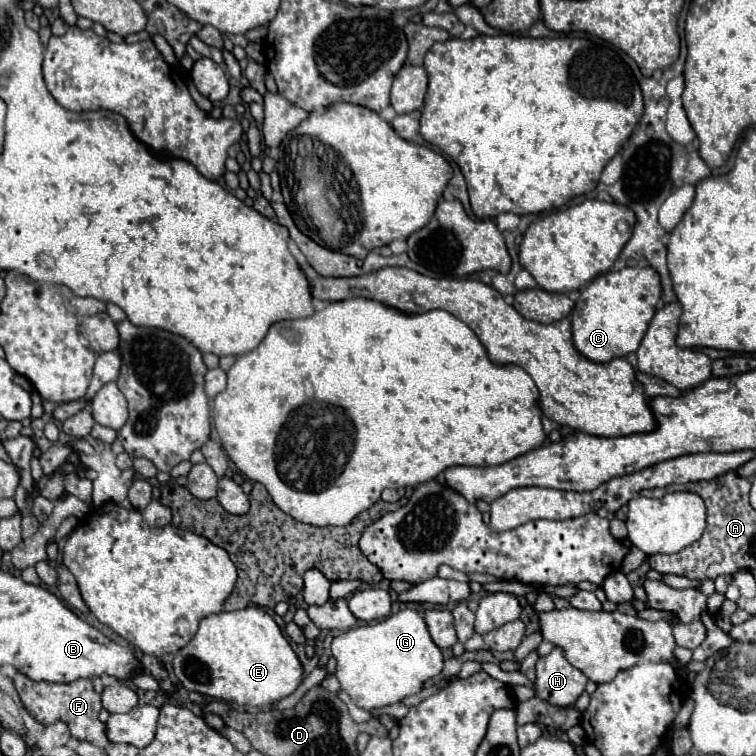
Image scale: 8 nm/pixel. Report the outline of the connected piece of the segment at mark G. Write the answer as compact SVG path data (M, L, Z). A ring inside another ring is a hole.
M412 608L403 609L403 611L399 611L395 615L389 615L387 619L377 621L377 623L367 623L367 625L353 627L353 629L333 637L331 653L337 661L335 675L341 683L341 689L349 693L351 701L357 707L367 709L367 711L387 707L387 705L393 705L393 703L401 703L405 697L419 693L423 689L425 681L439 675L441 669L443 669L441 649L433 643L423 617Z

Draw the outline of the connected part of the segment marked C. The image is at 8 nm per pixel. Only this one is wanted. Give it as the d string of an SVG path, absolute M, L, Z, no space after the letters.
M623 267L595 277L575 303L571 325L573 343L581 355L605 363L637 351L661 299L659 273L653 267Z

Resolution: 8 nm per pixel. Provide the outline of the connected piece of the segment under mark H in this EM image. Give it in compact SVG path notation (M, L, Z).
M555 647L549 655L539 657L535 679L535 691L539 699L557 707L571 707L585 691L585 683L587 677L569 661L565 661L561 649Z

